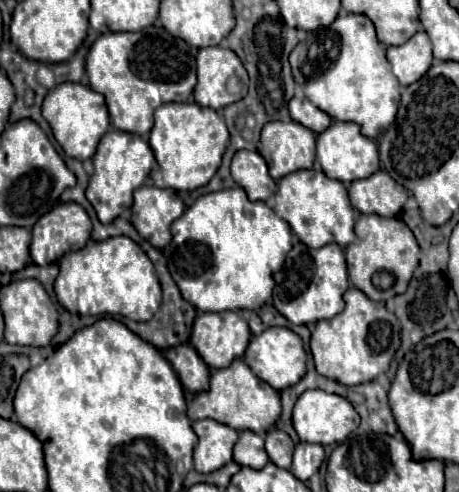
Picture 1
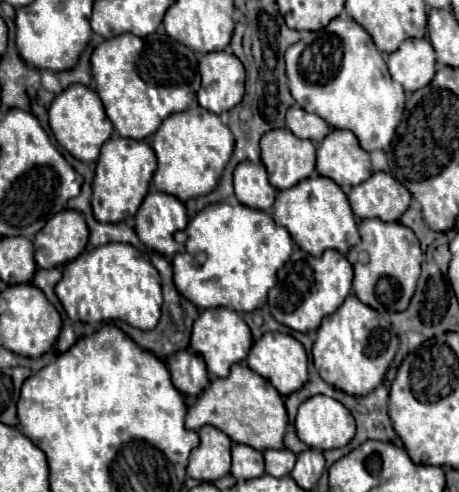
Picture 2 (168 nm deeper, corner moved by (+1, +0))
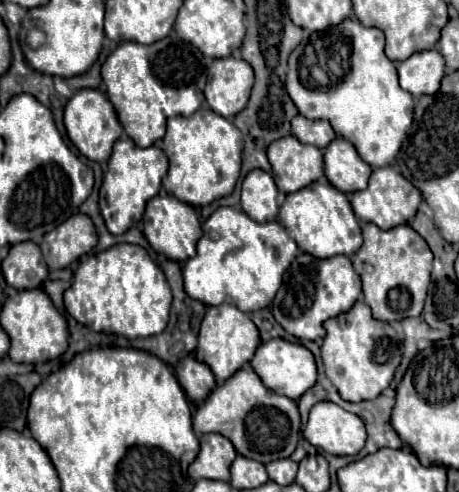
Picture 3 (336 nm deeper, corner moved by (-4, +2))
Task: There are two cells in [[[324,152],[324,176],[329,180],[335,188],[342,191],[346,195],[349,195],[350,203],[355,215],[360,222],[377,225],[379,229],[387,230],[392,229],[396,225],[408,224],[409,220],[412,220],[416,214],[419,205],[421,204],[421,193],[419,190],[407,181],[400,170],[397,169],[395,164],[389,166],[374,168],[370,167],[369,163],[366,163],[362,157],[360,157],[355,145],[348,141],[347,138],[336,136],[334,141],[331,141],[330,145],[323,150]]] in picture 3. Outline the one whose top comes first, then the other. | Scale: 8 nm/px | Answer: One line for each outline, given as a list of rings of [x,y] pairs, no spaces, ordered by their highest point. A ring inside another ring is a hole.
[[[336,136],[334,141],[323,150],[324,152],[324,176],[335,188],[346,195],[351,195],[356,191],[367,189],[369,179],[372,175],[372,167],[360,157],[355,145],[347,138]]]
[[[395,164],[374,168],[367,189],[356,191],[349,195],[349,198],[352,209],[362,224],[369,222],[383,230],[392,229],[396,225],[408,224],[422,202],[419,190],[401,175]]]

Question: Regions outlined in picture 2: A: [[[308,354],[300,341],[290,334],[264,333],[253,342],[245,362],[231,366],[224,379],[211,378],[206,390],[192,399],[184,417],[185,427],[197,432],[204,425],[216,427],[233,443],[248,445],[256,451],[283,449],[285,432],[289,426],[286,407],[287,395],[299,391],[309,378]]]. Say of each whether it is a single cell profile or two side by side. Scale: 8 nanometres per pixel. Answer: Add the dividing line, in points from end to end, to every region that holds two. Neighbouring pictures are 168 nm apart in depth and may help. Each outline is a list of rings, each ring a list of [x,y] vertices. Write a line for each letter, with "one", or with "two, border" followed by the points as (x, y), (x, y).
A: two, border (244, 363), (265, 378), (285, 397)

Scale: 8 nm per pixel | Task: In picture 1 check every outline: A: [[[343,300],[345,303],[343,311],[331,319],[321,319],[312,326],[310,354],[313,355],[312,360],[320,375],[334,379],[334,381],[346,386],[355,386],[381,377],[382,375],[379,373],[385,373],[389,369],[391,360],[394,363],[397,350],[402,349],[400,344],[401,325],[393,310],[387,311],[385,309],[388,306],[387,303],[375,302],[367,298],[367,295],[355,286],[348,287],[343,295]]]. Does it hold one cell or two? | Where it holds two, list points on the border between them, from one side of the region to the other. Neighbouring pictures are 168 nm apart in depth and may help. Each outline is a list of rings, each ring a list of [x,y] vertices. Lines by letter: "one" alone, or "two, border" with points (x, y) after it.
A: one

